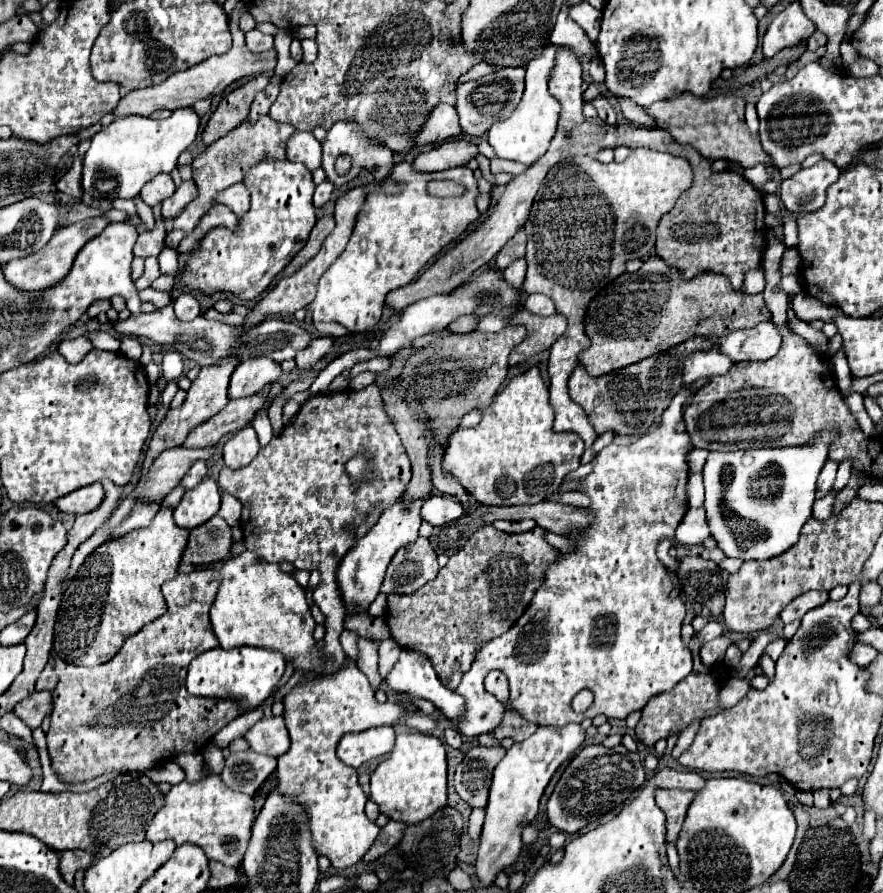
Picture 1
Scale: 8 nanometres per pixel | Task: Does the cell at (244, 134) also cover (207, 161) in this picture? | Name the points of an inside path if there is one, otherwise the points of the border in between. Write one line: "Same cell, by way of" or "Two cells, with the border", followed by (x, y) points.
Same cell, by way of (210, 157)

